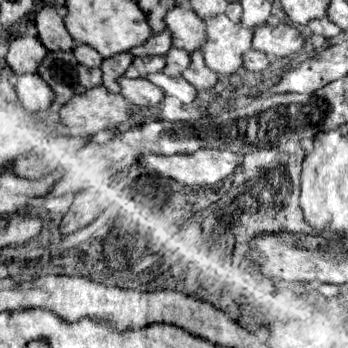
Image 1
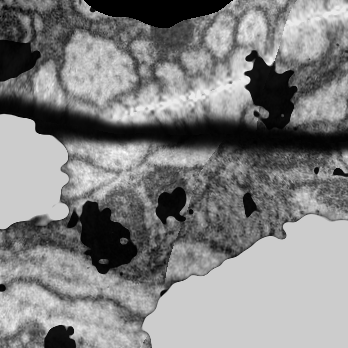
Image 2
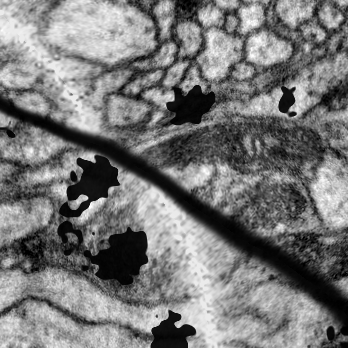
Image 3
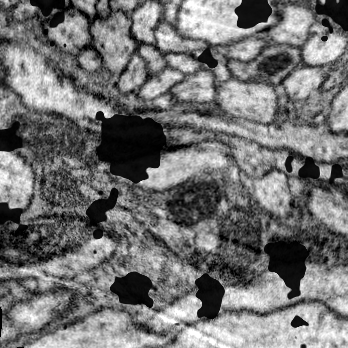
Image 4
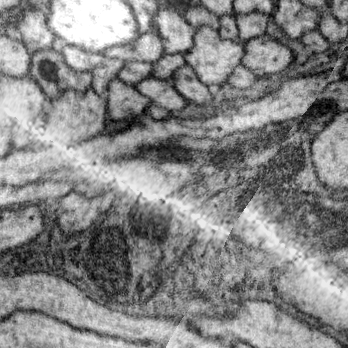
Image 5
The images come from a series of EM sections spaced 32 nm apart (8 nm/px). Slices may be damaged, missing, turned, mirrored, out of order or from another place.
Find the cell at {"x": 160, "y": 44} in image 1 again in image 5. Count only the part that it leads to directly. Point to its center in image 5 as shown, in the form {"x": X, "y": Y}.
{"x": 149, "y": 49}

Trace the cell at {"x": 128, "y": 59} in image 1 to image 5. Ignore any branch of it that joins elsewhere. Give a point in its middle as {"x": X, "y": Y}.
{"x": 109, "y": 70}

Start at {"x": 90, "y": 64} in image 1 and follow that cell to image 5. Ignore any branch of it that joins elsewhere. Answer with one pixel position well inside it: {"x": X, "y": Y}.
{"x": 76, "y": 58}

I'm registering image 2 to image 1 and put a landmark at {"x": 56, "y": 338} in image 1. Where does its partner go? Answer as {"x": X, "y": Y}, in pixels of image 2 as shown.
{"x": 51, "y": 320}

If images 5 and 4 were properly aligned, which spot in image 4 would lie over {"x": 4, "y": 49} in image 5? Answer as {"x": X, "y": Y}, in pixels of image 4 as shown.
{"x": 333, "y": 41}

